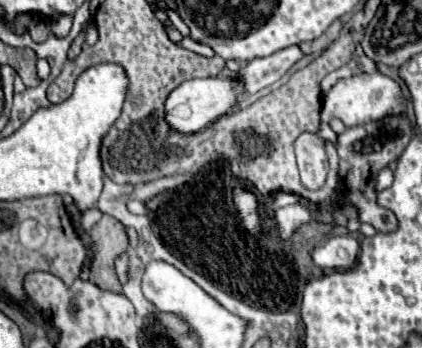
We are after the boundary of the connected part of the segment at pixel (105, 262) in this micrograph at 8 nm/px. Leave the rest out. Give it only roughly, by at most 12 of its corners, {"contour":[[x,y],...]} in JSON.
{"contour":[[103,215],[91,229],[89,281],[121,293],[115,259],[129,247],[125,227]]}

